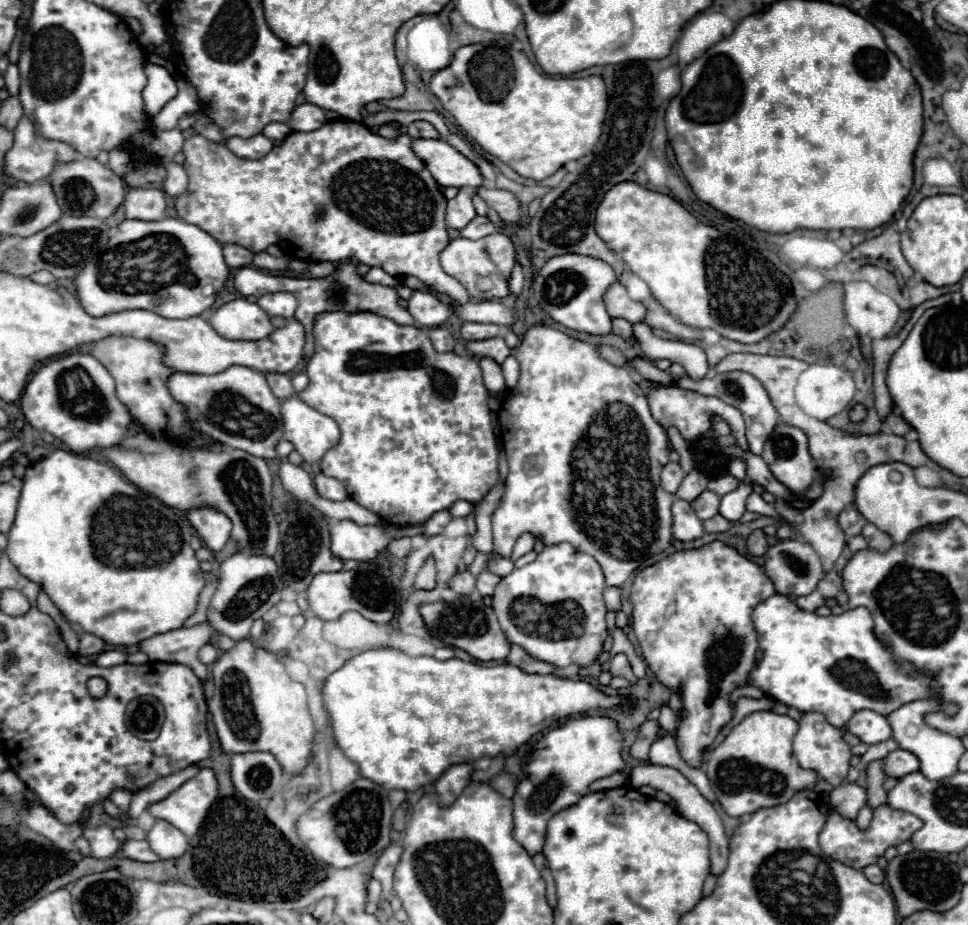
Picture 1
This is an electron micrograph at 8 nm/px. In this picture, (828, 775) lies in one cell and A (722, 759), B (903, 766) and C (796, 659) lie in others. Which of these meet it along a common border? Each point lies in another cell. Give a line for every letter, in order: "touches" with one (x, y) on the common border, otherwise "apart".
A: touches (797, 759)
B: apart
C: touches (825, 718)

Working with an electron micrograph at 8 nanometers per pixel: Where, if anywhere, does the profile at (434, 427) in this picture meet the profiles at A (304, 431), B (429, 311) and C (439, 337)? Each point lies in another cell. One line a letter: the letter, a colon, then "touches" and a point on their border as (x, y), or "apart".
A: touches (327, 416)
B: touches (420, 327)
C: touches (434, 346)

